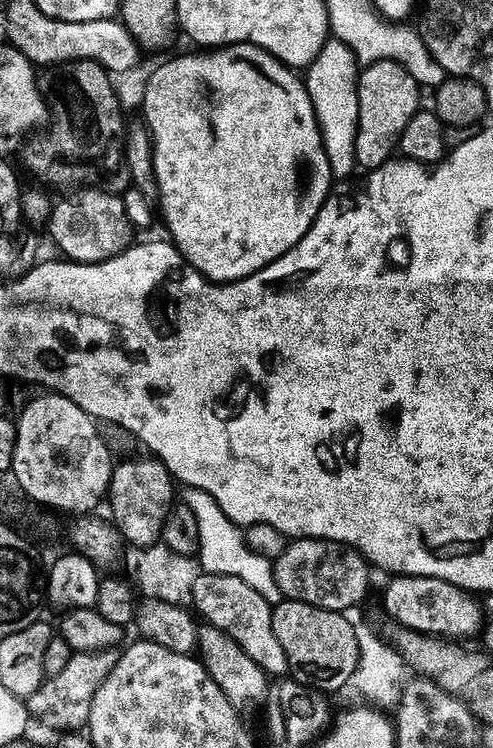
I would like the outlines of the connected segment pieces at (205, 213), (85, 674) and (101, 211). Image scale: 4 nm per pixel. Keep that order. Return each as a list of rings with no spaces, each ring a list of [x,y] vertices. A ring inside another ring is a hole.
[[[229,44],[215,50],[196,50],[193,56],[176,56],[173,60],[158,65],[144,84],[142,124],[152,138],[152,161],[160,191],[158,212],[159,215],[160,212],[164,215],[164,224],[169,232],[167,235],[189,264],[193,264],[206,279],[214,280],[217,284],[244,280],[250,274],[265,268],[270,262],[282,258],[282,254],[291,250],[303,238],[306,230],[310,230],[318,210],[333,187],[334,177],[330,170],[330,162],[326,162],[320,127],[316,125],[316,115],[303,79],[288,65],[256,44]]]
[[[103,648],[97,652],[73,652],[70,662],[58,674],[47,677],[38,690],[26,698],[28,714],[33,721],[41,720],[55,730],[80,730],[90,718],[90,702],[98,694],[98,686],[106,682],[110,670],[114,670],[118,652],[116,648]]]
[[[91,186],[77,187],[77,192],[57,199],[48,215],[46,231],[67,259],[77,264],[101,264],[129,247],[134,235],[124,210],[124,201],[115,192],[103,192]]]

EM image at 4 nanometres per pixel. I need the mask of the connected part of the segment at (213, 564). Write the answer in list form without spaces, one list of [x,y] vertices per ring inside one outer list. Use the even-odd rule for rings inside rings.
[[[185,487],[182,496],[183,503],[194,510],[194,518],[198,518],[198,542],[200,551],[198,561],[205,573],[214,575],[233,575],[240,578],[246,585],[252,586],[270,605],[276,604],[282,598],[278,582],[274,576],[273,561],[267,560],[244,542],[244,528],[236,524],[226,514],[222,514],[222,506],[206,490]]]

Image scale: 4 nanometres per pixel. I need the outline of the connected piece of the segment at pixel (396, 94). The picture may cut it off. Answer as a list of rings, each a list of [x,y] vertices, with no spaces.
[[[379,60],[367,65],[359,73],[358,86],[358,134],[356,135],[356,162],[361,169],[371,170],[393,159],[406,122],[421,107],[421,85],[393,60]]]

